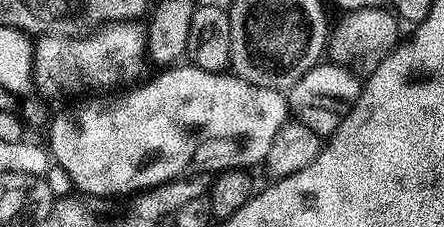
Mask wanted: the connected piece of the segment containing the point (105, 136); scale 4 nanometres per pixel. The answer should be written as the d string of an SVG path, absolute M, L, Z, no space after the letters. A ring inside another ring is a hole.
M172 66L164 70L161 76L153 78L149 84L141 83L133 87L125 96L120 96L113 102L109 108L100 108L96 104L84 104L81 108L72 108L69 112L60 112L51 117L52 133L49 134L48 140L52 143L50 147L50 156L53 161L66 174L70 174L73 189L77 193L85 196L102 196L105 198L127 198L143 189L153 188L159 184L165 184L171 180L177 180L180 176L186 176L194 172L223 172L226 168L251 169L251 164L263 165L267 158L267 151L270 148L270 142L274 136L281 130L282 126L290 120L288 111L288 102L285 93L279 88L267 88L266 86L252 85L244 81L242 77L228 72L207 72L195 66L180 68L181 66Z

